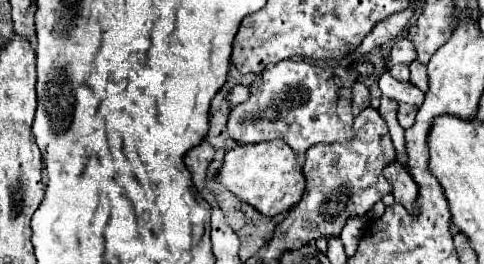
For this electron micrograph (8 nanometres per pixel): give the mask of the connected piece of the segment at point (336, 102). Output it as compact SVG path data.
M280 61L276 65L268 65L252 83L252 95L246 103L232 107L228 117L228 135L240 143L260 143L282 139L286 141L300 157L308 151L308 147L316 143L334 143L346 141L352 137L352 111L350 111L350 95L352 83L360 75L370 75L372 65L354 65L354 71L348 75L346 67L328 67L328 65L314 65L308 61Z

